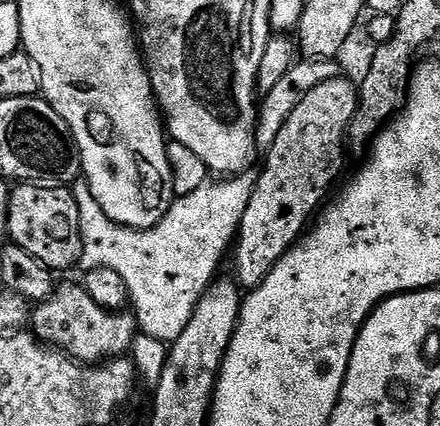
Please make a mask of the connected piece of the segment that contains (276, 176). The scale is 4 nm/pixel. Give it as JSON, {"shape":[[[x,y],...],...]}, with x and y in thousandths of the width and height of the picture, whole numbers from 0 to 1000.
{"shape":[[[768,178],[695,216],[657,265],[627,333],[605,354],[607,383],[598,401],[586,401],[566,488],[557,488],[557,507],[548,507],[543,545],[530,568],[530,643],[555,683],[577,681],[611,648],[630,610],[689,556],[711,505],[736,481],[734,462],[780,390],[780,324],[784,333],[814,251],[809,195]]]}

